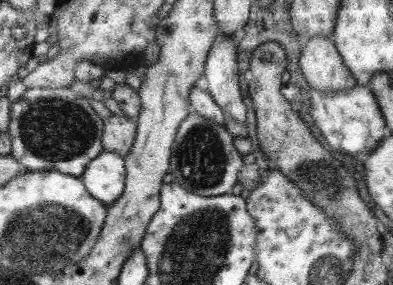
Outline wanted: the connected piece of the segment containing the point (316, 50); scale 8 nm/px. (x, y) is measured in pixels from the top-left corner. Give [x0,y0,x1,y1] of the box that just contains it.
[298,37,356,91]

